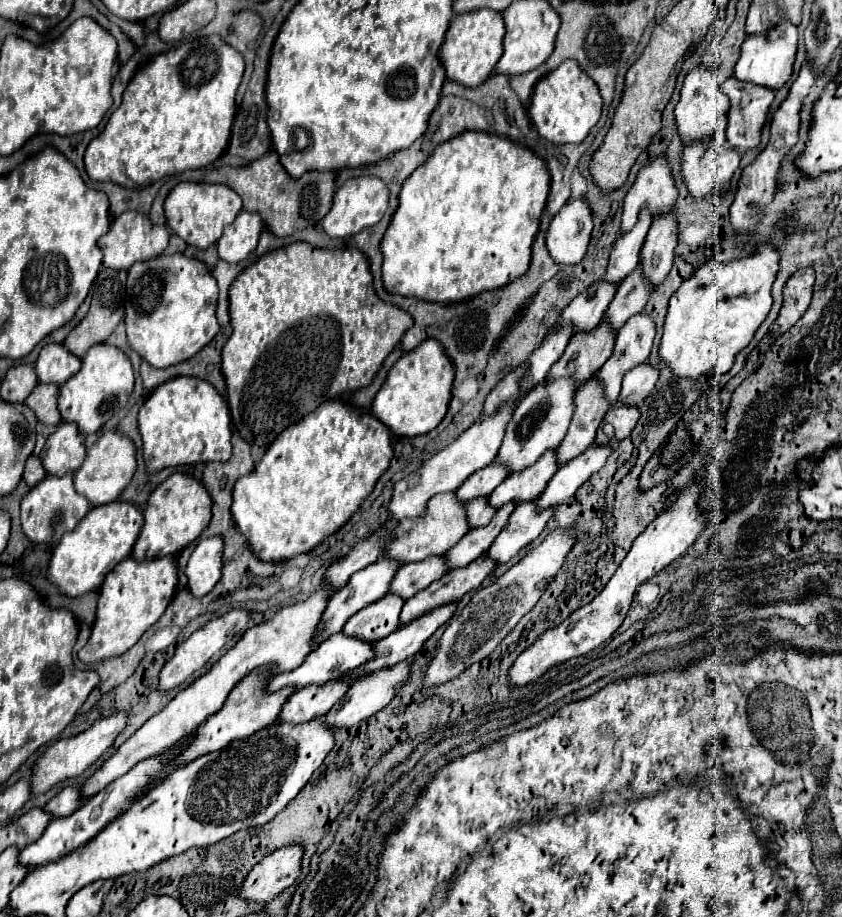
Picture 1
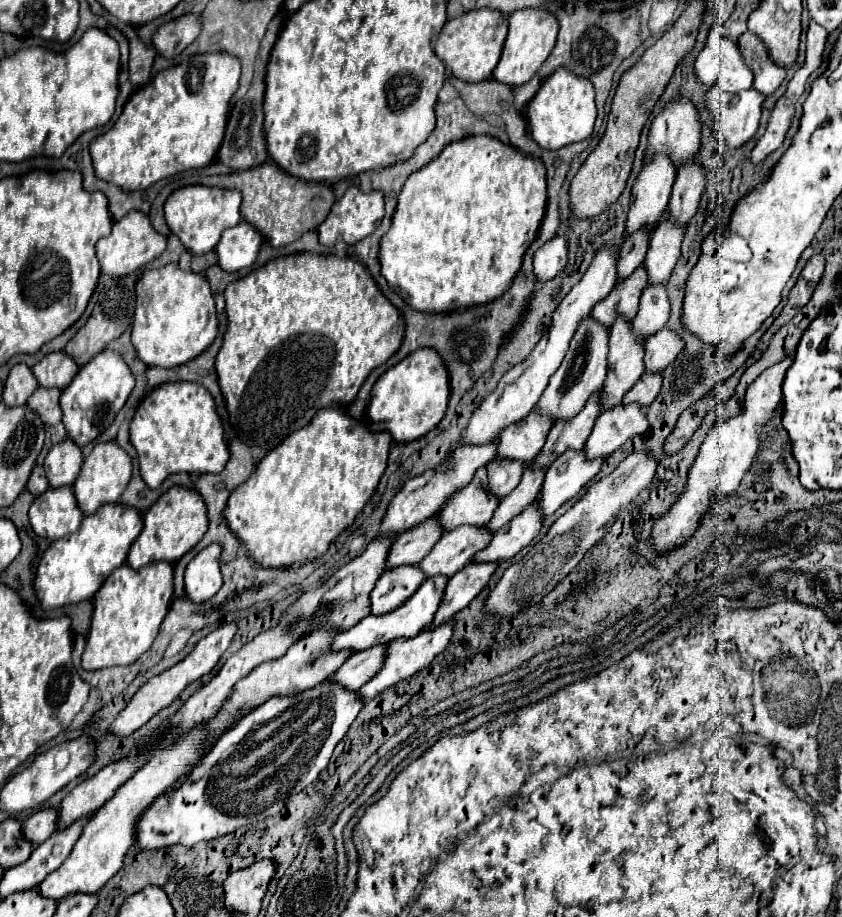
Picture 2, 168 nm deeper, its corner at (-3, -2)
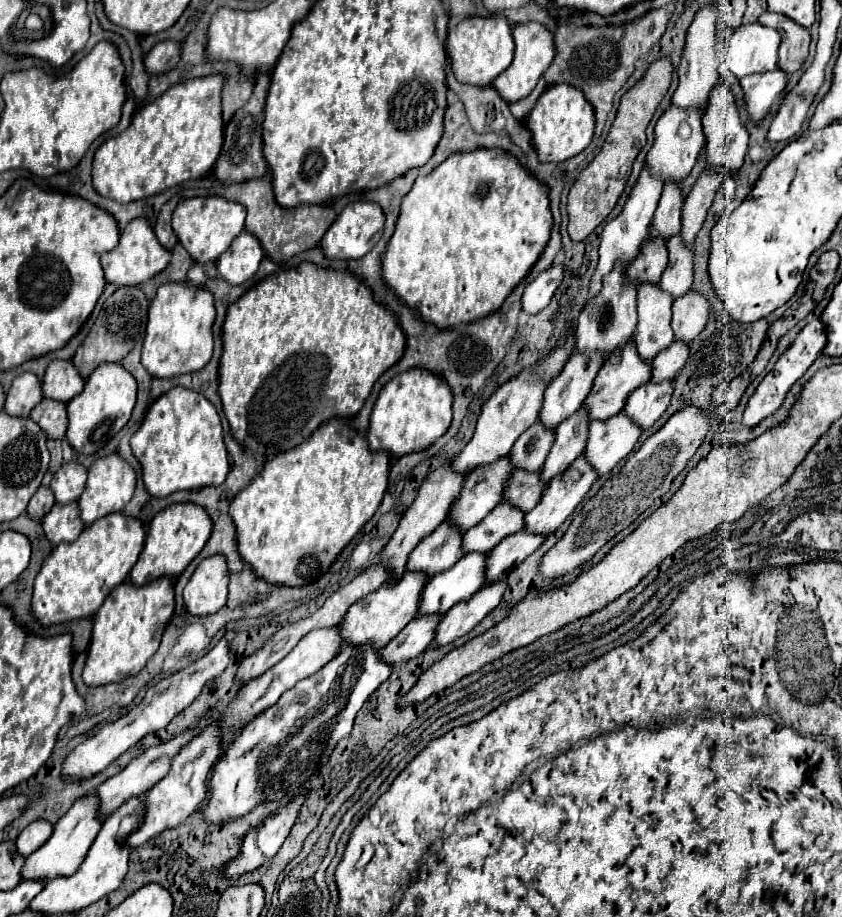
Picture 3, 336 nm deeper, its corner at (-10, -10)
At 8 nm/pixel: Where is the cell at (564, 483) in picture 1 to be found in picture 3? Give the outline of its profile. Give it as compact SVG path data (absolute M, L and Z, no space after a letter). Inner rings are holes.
M651 381L639 389L635 389L627 403L625 403L625 415L641 429L649 429L669 407L669 399L673 393L671 383L653 385Z

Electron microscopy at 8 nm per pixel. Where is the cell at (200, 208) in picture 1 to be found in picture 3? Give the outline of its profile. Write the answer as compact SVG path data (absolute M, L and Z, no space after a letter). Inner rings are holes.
M223 197L181 199L173 211L173 231L179 243L197 263L209 263L219 259L219 255L231 245L231 241L243 231L243 227L245 227L243 205L227 201Z

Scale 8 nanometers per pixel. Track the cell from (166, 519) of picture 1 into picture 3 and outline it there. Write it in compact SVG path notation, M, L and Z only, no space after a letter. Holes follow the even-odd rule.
M177 503L159 511L151 521L143 553L131 569L131 581L135 581L135 585L145 585L155 577L177 577L201 553L201 549L211 537L211 529L211 517L207 517L207 511L201 505Z

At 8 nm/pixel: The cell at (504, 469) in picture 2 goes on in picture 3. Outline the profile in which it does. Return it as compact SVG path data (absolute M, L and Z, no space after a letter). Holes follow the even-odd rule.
M541 423L531 425L511 447L509 459L515 469L535 473L543 467L543 461L553 445L555 433L547 433Z

